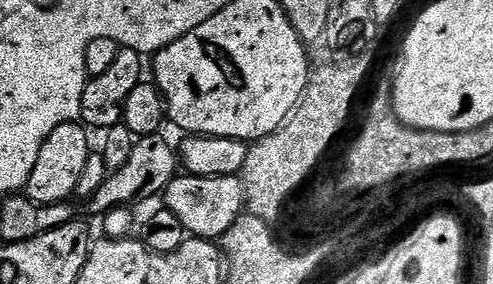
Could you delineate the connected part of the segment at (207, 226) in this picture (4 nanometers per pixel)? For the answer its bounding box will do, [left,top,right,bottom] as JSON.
[163,176,245,240]

